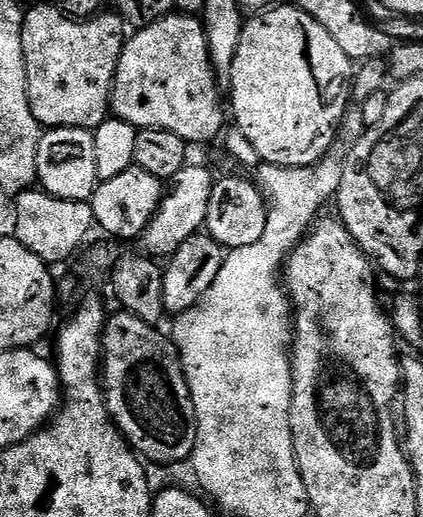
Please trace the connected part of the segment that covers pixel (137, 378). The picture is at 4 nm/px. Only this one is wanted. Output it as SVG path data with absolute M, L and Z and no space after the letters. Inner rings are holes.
M123 309L117 312L117 315L107 316L102 332L102 390L108 413L119 427L120 434L128 440L128 446L149 464L191 460L196 444L196 414L180 351L165 332L164 336L159 331L159 326L142 321Z

